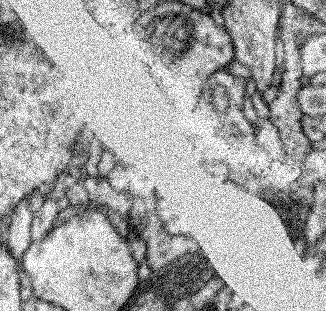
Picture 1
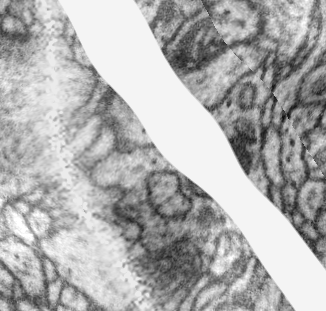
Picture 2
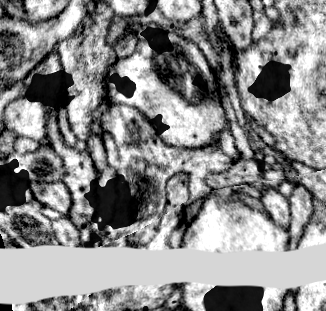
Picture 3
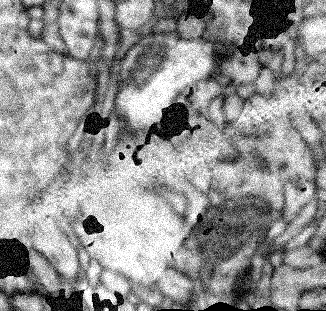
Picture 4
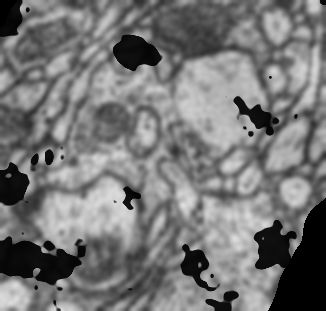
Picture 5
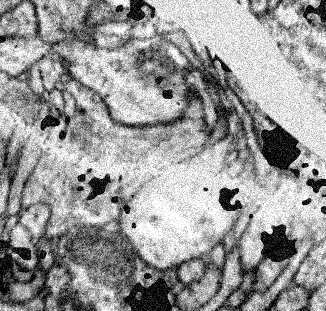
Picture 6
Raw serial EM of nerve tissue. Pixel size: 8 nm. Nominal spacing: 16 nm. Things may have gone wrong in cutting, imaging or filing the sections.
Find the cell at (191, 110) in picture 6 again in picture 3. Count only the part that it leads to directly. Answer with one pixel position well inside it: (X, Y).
(142, 182)

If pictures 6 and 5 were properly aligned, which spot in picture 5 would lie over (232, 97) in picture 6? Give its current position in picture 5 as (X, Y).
(172, 263)

